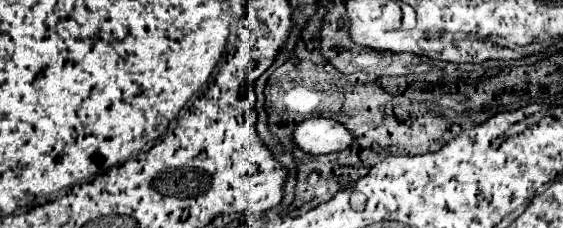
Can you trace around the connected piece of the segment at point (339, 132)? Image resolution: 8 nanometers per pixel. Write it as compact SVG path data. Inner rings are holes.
M312 117L302 121L294 131L294 143L310 155L326 155L344 151L354 141L354 135L336 119Z

